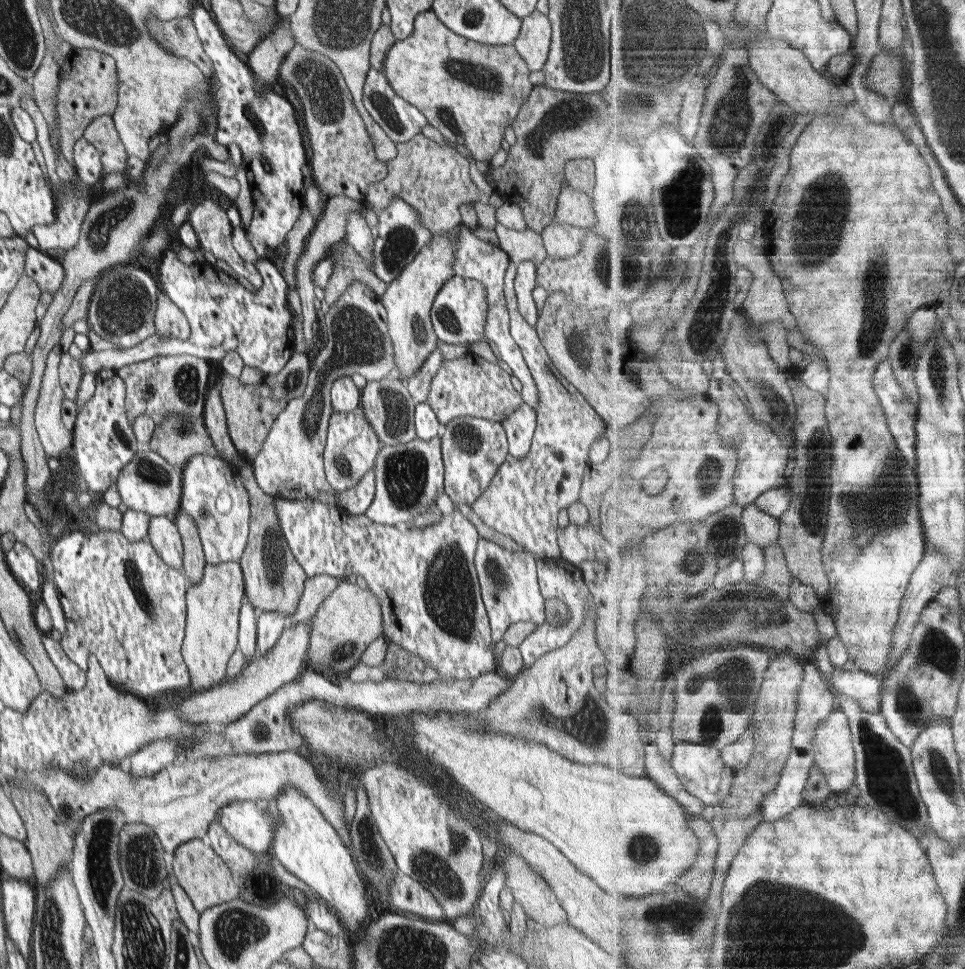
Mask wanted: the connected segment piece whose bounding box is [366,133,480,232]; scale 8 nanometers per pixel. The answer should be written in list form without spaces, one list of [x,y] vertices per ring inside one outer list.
[[[418,133],[412,140],[408,142],[396,143],[398,146],[398,156],[387,162],[388,174],[384,180],[380,182],[374,182],[369,186],[367,191],[367,202],[371,204],[371,208],[377,215],[383,208],[388,207],[394,199],[402,199],[410,206],[413,206],[415,210],[418,210],[419,220],[421,223],[432,232],[447,231],[451,228],[459,226],[461,224],[460,211],[458,208],[462,204],[475,204],[480,200],[480,192],[478,187],[470,179],[469,160],[464,156],[461,156],[455,147],[438,144],[431,139],[428,139],[422,133]]]

